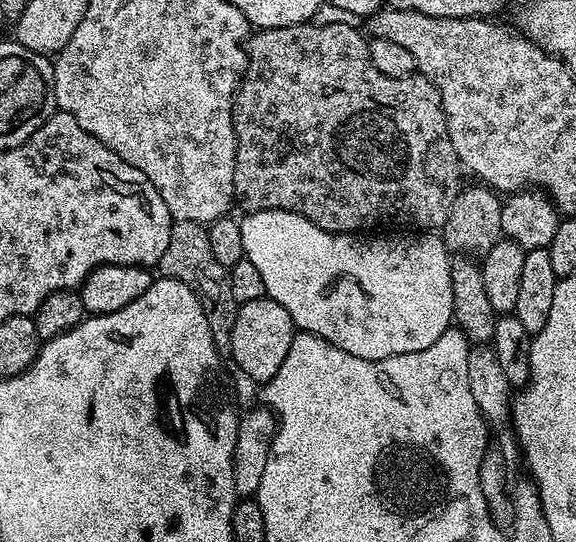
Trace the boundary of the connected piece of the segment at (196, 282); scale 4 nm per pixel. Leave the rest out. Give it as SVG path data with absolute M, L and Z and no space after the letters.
M176 221L171 230L171 242L167 242L167 250L163 250L159 271L162 277L183 282L197 295L203 314L207 314L207 326L211 326L211 338L215 338L218 352L228 353L239 305L231 295L229 269L224 268L211 251L208 227L195 222Z

